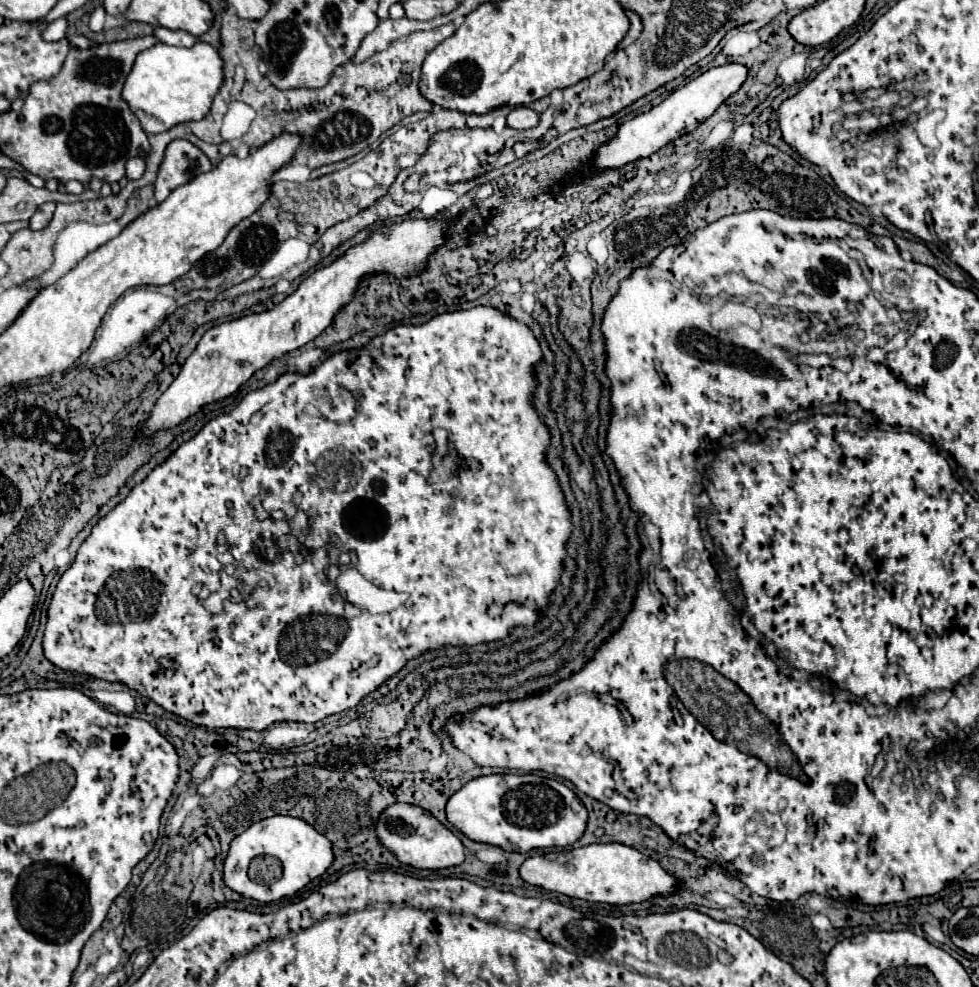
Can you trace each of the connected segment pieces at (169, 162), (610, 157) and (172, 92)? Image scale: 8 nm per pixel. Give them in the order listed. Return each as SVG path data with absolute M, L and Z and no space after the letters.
M173 140L169 142L165 156L159 164L157 178L155 178L155 198L163 202L171 190L189 182L197 174L209 172L213 166L209 158L191 142L187 140Z
M731 62L731 64L723 64L717 68L711 68L707 72L703 72L699 78L691 80L689 84L677 88L669 98L665 98L659 106L655 106L653 110L635 116L633 120L621 124L617 136L613 140L609 140L607 144L603 144L597 152L595 152L595 168L621 168L627 162L633 162L637 158L647 158L653 152L657 152L659 148L663 148L665 144L673 142L675 138L693 132L701 122L705 122L727 98L731 98L741 84L747 78L747 66Z
M157 42L137 54L131 74L123 84L123 100L147 134L159 134L179 122L205 118L221 84L223 60L211 44L197 42L193 48L177 48Z

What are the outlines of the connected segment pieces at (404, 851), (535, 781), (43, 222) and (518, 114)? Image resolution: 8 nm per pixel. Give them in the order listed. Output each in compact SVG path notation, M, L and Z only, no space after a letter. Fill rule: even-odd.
M411 804L389 806L377 822L377 836L383 842L383 846L387 846L397 856L399 862L415 868L441 870L457 866L465 860L463 842L449 828L445 828L433 814L419 806Z
M491 774L467 782L447 802L447 820L475 842L499 846L507 852L529 852L535 848L565 848L575 844L587 826L587 810L565 784L545 774Z
M45 202L43 206L39 206L39 210L29 220L31 230L43 230L51 222L53 210L55 210L55 202Z
M525 106L513 108L507 116L507 126L515 128L515 130L527 130L537 124L539 124L539 114L533 112L531 108L525 108Z

